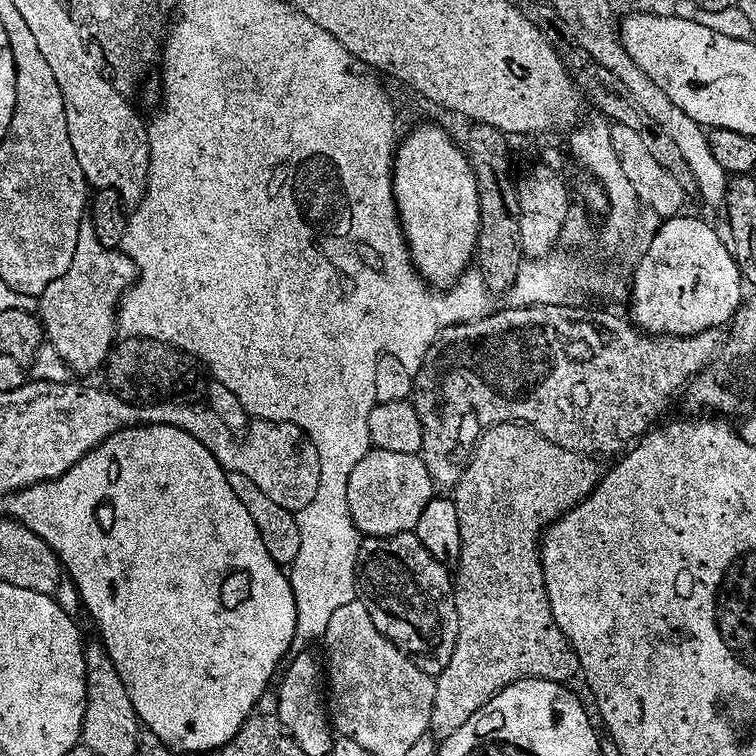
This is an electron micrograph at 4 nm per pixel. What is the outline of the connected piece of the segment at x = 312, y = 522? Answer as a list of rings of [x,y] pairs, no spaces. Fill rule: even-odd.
[[[324,452],[319,454],[319,466],[318,494],[310,506],[303,508],[294,518],[299,534],[298,556],[288,577],[295,594],[298,612],[296,637],[299,641],[323,639],[334,612],[354,602],[358,596],[356,564],[362,536],[354,526],[349,508],[349,488],[340,488],[340,484],[324,484]]]

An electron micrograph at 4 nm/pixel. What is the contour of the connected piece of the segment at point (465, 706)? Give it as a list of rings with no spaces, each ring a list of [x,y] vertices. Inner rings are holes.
[[[493,424],[477,441],[476,447],[470,452],[470,459],[467,461],[466,467],[459,473],[459,483],[454,488],[454,499],[460,527],[460,555],[458,557],[460,569],[454,572],[454,599],[460,630],[456,633],[454,658],[450,658],[450,666],[446,666],[446,670],[436,680],[436,697],[434,698],[430,729],[431,735],[441,741],[458,734],[458,730],[462,730],[462,726],[466,726],[466,722],[470,722],[474,713],[482,710],[492,701],[493,696],[498,695],[503,688],[509,688],[511,684],[516,684],[520,680],[549,680],[555,684],[567,685],[572,682],[568,680],[574,679],[580,672],[576,651],[572,649],[572,645],[568,643],[568,639],[564,637],[562,630],[552,617],[550,602],[544,593],[544,569],[540,563],[538,551],[538,545],[541,543],[546,529],[585,499],[586,492],[580,489],[580,462],[582,462],[580,454],[553,444],[552,441],[544,439],[530,427],[525,427],[522,424]]]

